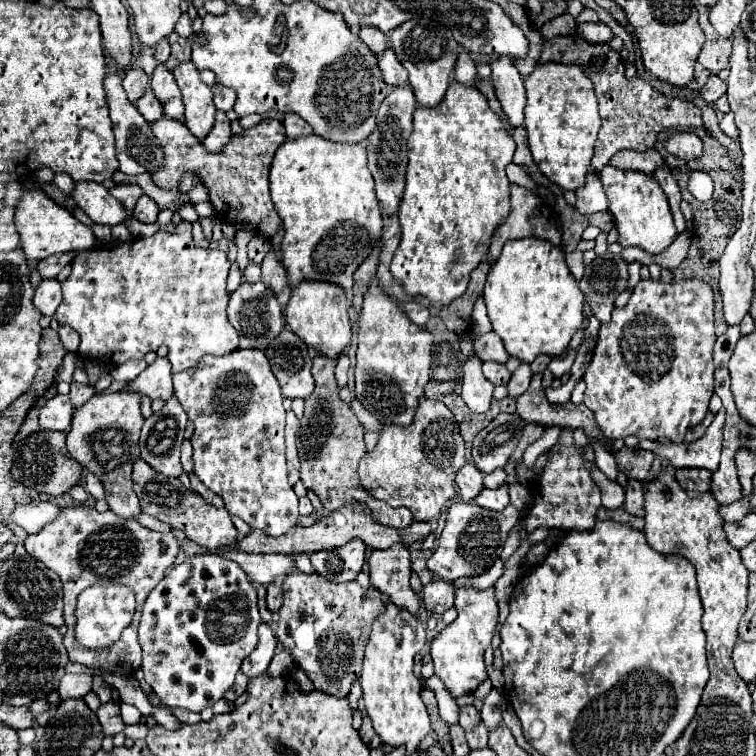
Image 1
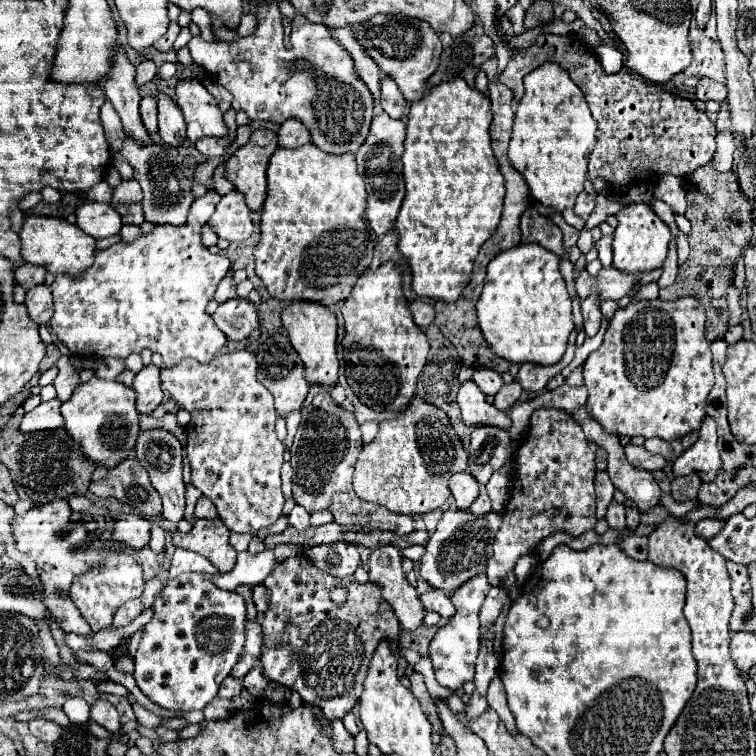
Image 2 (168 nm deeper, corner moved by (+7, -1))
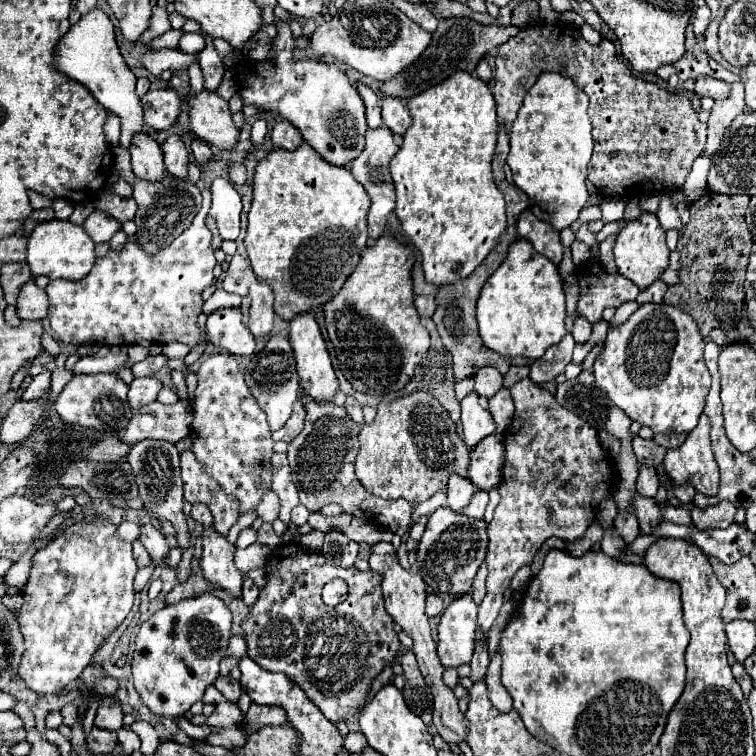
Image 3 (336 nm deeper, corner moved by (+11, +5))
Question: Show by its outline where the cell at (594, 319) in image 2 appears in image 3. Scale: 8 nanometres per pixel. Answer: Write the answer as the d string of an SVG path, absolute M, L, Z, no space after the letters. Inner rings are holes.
M576 314L574 320L574 328L572 328L572 336L576 342L586 342L592 334L592 324L588 324L588 320L584 320L580 314Z

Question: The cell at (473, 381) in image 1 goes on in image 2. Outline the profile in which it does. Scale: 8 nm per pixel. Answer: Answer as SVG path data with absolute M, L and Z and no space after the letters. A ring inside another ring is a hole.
M466 382L460 386L458 404L466 426L498 426L508 430L512 424L506 412L496 410L492 404L484 400L482 390L474 382Z

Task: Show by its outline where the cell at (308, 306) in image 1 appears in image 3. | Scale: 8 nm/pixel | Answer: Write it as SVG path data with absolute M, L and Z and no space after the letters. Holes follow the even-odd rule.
M310 312L310 314L294 316L288 322L288 328L290 328L288 338L290 338L292 350L294 350L294 356L296 356L300 386L314 400L332 400L336 390L338 390L338 378L334 374L334 368L332 368L332 362L330 362L330 354L326 350L326 342L322 338L322 332L320 332L320 326L318 326L314 314Z

